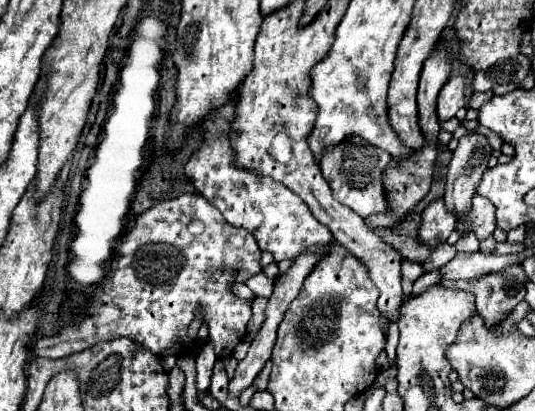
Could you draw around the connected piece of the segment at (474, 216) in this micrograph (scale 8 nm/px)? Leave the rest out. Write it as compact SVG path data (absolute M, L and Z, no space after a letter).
M474 195L472 197L472 207L468 211L468 215L464 215L464 223L474 229L478 239L486 239L488 235L492 235L492 231L496 229L496 217L494 217L494 207L488 199L484 199L482 195Z

